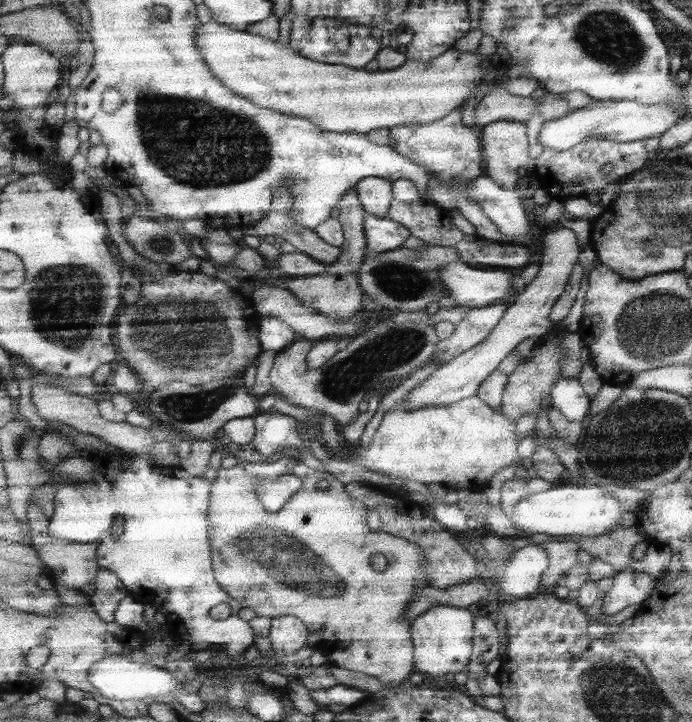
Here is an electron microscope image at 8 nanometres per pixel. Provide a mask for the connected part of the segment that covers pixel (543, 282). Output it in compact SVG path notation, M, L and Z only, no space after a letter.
M569 228L549 232L545 236L545 242L543 242L543 264L539 264L541 266L539 276L525 290L519 292L517 300L509 306L509 310L505 312L501 324L491 332L491 336L487 336L487 340L483 344L475 346L473 350L463 352L455 360L439 366L439 370L431 378L421 382L403 400L407 400L411 404L411 408L421 408L421 406L449 406L449 404L455 404L459 400L467 400L471 396L477 396L477 392L483 386L483 382L489 376L493 376L493 372L501 370L501 364L525 340L529 340L529 338L543 338L553 328L557 328L557 324L553 324L549 320L549 314L551 314L553 306L557 304L559 296L565 292L567 282L573 276L575 266L579 264L579 256L581 256L583 248L585 246L581 246L577 234L573 230L569 230Z

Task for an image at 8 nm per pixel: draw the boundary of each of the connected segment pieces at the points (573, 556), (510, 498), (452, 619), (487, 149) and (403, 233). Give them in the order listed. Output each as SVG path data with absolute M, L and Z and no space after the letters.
M547 542L545 550L549 554L549 566L543 574L543 590L553 590L567 570L579 566L577 550L581 550L581 546L577 542Z
M511 478L503 484L501 488L501 506L505 510L507 516L513 516L515 514L515 508L519 506L519 502L527 496L533 496L533 494L541 494L541 492L547 492L547 490L553 490L553 482L545 480L545 478Z
M433 608L411 624L411 634L415 640L415 668L431 678L441 678L445 674L457 674L469 668L475 646L475 620L477 614L463 608Z
M493 122L487 128L481 130L481 140L483 140L483 156L485 156L485 176L491 176L503 188L515 192L517 190L517 180L521 178L517 174L519 168L533 170L535 160L529 156L529 136L527 136L527 124L521 122Z
M371 214L365 218L363 228L367 232L369 250L381 252L381 254L401 248L403 242L413 236L413 232L403 228L401 224L395 224L387 218L377 218L377 216L371 216Z

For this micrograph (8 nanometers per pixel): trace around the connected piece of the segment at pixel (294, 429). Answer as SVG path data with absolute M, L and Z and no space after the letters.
M261 412L255 416L255 422L257 422L257 436L253 440L253 446L259 454L269 458L275 452L309 450L305 438L299 432L297 418L279 412Z

